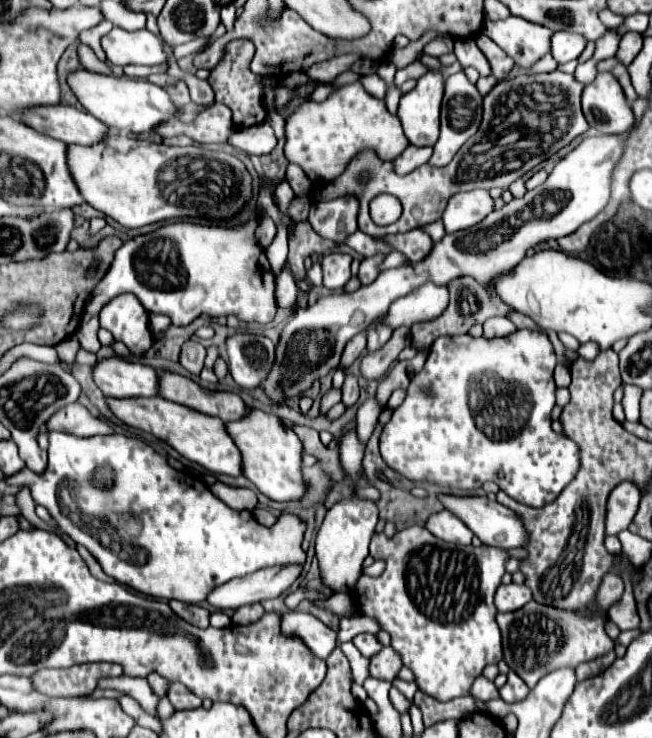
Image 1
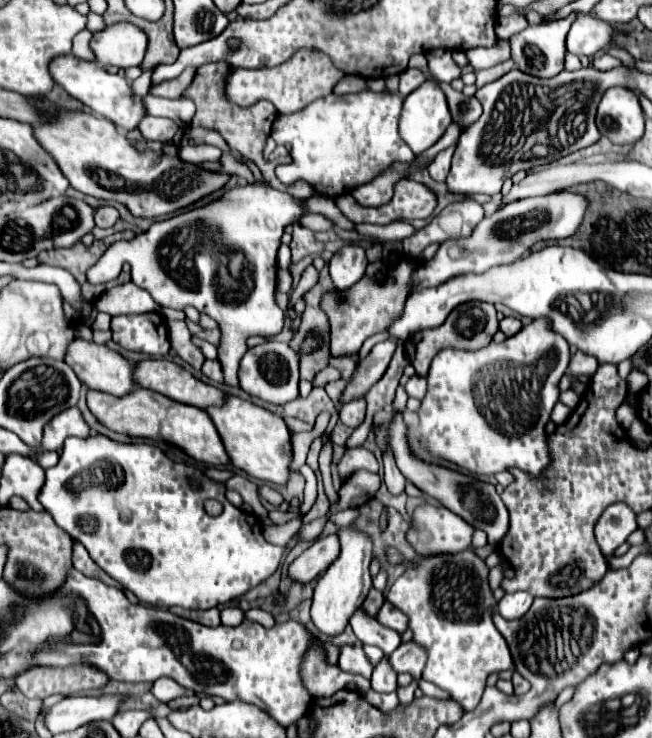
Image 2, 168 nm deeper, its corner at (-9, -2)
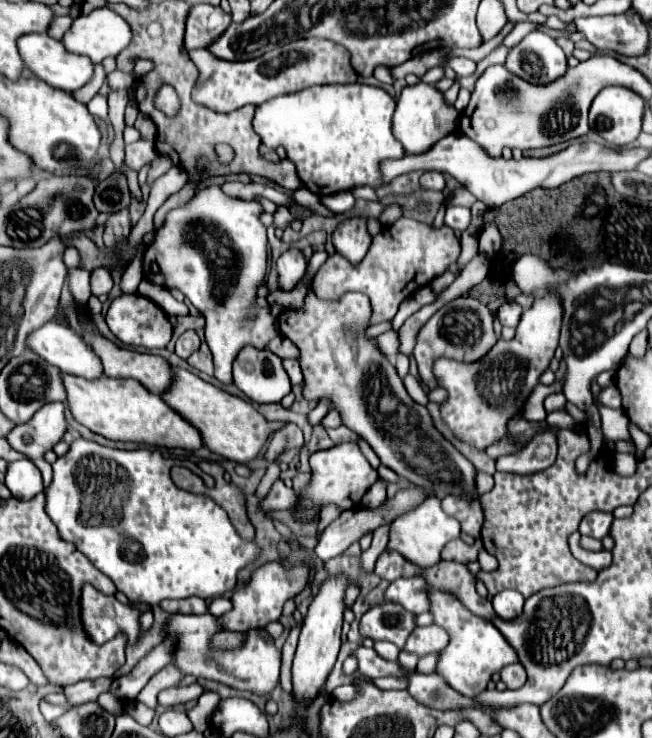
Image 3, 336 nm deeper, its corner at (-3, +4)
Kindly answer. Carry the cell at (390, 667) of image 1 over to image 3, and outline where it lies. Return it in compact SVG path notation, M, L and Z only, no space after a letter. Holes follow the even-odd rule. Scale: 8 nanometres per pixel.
M438 625L416 627L408 637L404 651L414 653L418 657L426 657L430 653L438 653L448 645L448 633Z

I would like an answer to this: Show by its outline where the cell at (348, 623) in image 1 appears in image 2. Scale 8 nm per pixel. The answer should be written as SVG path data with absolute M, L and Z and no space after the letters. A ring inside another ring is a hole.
M384 601L384 605L380 607L376 619L382 621L382 625L386 625L386 627L396 629L398 633L404 633L406 627L408 627L408 615L402 613L400 609L396 609L390 601Z

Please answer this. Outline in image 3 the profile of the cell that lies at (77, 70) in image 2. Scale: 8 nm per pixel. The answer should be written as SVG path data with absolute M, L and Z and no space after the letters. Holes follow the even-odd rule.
M32 33L32 35L20 37L18 49L20 49L20 55L24 59L24 65L32 73L36 73L38 79L46 81L48 85L52 85L56 89L74 93L74 91L82 89L92 79L92 73L94 73L92 61L86 55L76 55L76 53L66 51L66 47L62 47L62 41L56 41L46 33Z

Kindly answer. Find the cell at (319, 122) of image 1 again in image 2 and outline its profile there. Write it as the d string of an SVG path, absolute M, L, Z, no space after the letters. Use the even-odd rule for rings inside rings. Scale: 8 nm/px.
M362 91L356 95L330 93L328 97L316 99L296 113L278 115L272 125L272 139L276 141L276 145L290 145L292 147L290 153L294 159L292 163L294 171L278 173L278 179L282 183L306 181L314 187L316 193L322 193L322 197L340 197L340 195L354 191L362 183L370 183L384 169L388 169L394 161L414 161L416 155L398 135L400 111L402 111L402 99L398 97L398 93Z

